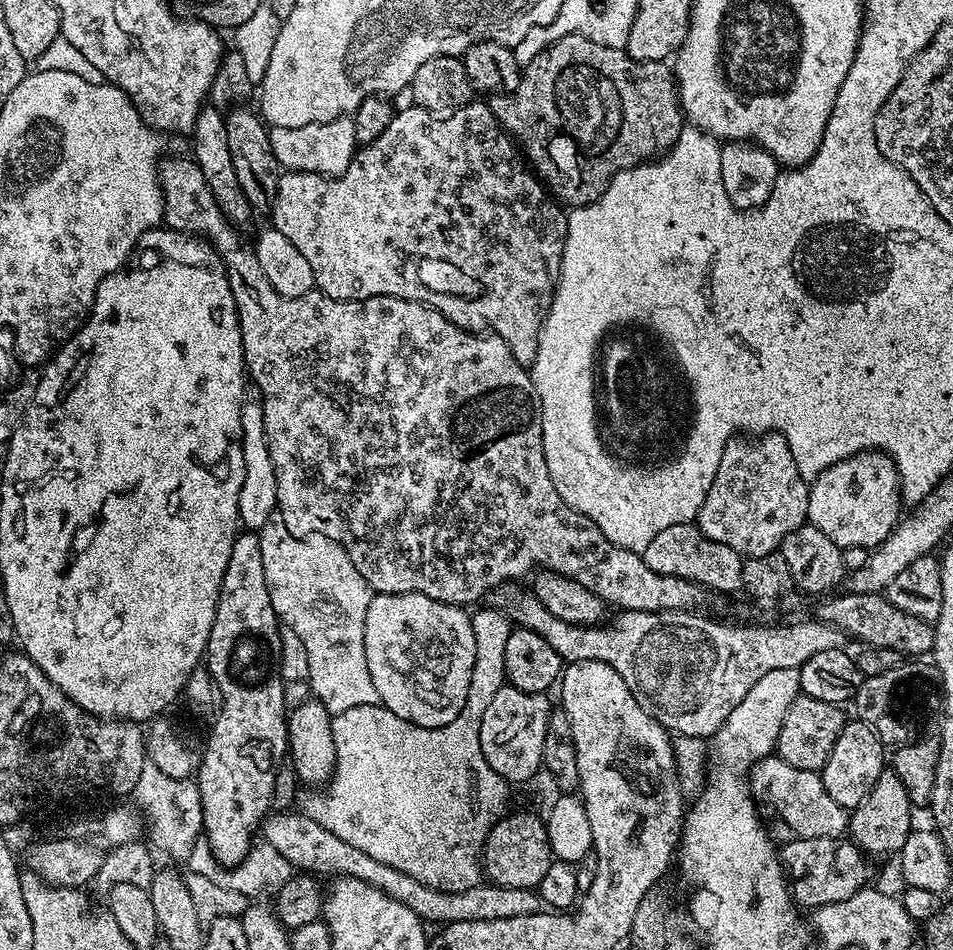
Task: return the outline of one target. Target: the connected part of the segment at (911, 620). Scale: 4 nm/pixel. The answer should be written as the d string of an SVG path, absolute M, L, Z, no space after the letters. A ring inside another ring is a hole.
M851 590L845 596L832 594L821 599L814 612L815 619L824 624L834 626L845 637L861 640L861 645L870 648L885 648L899 652L904 658L924 658L931 653L934 646L934 627L929 621L914 618L914 614L906 614L906 610L898 610L888 601L887 595L879 592L858 594ZM829 599L829 600L828 600ZM824 600L824 601L823 601Z

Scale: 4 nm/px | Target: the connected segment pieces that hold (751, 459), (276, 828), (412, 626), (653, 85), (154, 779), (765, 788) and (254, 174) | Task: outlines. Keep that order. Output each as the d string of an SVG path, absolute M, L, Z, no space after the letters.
M766 432L763 434L753 435L751 438L733 438L728 441L722 454L722 462L718 462L718 474L714 474L714 482L710 486L710 494L706 494L706 502L702 502L702 510L696 516L695 523L702 530L702 534L706 534L706 538L710 538L714 542L722 542L726 546L730 546L730 550L734 550L742 557L768 556L771 552L777 551L780 544L786 538L786 534L790 534L794 530L798 530L808 519L807 516L807 500L809 492L809 481L802 478L802 474L798 474L798 466L794 454L790 450L790 446L786 442L786 438L778 432Z
M273 811L263 821L262 836L267 843L272 844L274 849L278 850L278 854L289 860L293 869L320 876L330 874L329 876L334 878L337 876L358 878L382 890L390 898L402 902L402 906L410 906L410 910L414 910L414 914L418 914L421 920L429 925L455 923L460 918L459 913L449 912L448 909L443 908L443 905L461 900L461 893L434 890L418 882L418 878L410 878L410 874L402 874L402 870L394 870L394 866L374 862L370 854L362 854L362 850L357 850L354 846L349 846L347 842L342 842L338 834L330 834L330 830L318 826L318 822L314 822L299 811Z
M385 592L373 595L370 606L366 610L366 626L364 627L364 645L366 646L366 666L370 666L370 678L374 678L374 687L378 689L378 698L385 708L389 708L398 718L406 718L406 722L417 724L423 728L441 728L454 718L466 706L466 694L470 694L470 678L474 674L474 630L472 617L459 604L438 602L434 598L426 598L426 594L407 592L406 594L386 594Z
M580 35L559 38L542 49L529 65L522 68L520 81L513 92L493 95L490 107L500 127L522 149L527 163L538 173L539 179L546 185L549 193L572 208L583 208L586 204L593 204L622 170L636 168L639 164L667 153L668 149L678 142L680 131L686 127L686 117L680 108L680 94L676 91L676 78L673 69L667 63L659 60L635 60L624 48L612 49L610 46L598 45L589 37Z
M151 760L145 761L142 768L142 778L134 793L135 803L141 813L156 824L150 830L148 838L151 847L166 854L174 860L186 862L195 844L201 839L204 825L202 814L201 792L197 788L195 779L172 779L166 776Z
M775 754L762 758L750 769L750 784L757 797L765 796L772 803L779 819L790 826L797 838L840 838L848 832L849 809L838 806L822 782L819 772L798 770Z
M248 106L231 107L227 110L226 142L230 146L230 158L234 162L234 174L238 174L238 186L242 186L242 194L246 194L246 202L250 202L253 213L271 213L274 198L278 194L278 182L282 169L278 158L274 158L274 150L270 146L270 131L263 119Z

